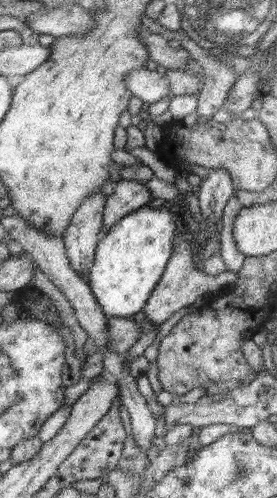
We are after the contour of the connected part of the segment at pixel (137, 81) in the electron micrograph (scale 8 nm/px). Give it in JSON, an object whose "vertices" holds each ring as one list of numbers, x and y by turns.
{"vertices":[[146,67,129,71,125,75,125,86,133,92,133,95,146,103,156,103,165,95,169,96,169,81,156,70,148,70]]}

